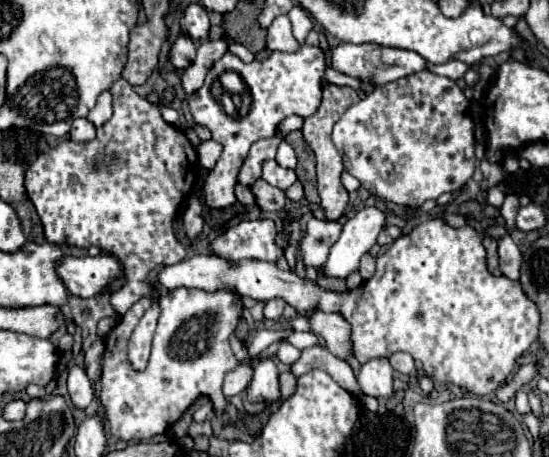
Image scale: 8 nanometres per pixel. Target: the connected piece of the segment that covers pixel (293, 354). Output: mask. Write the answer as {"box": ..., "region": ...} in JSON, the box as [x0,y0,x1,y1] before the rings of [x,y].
{"box":[275,343,301,365],"region":[[[281,343],[279,345],[279,349],[277,349],[277,353],[275,353],[275,357],[281,361],[281,363],[287,363],[287,365],[293,365],[297,359],[299,359],[299,355],[301,355],[301,351],[297,349],[297,347],[293,347],[291,343]]]}

